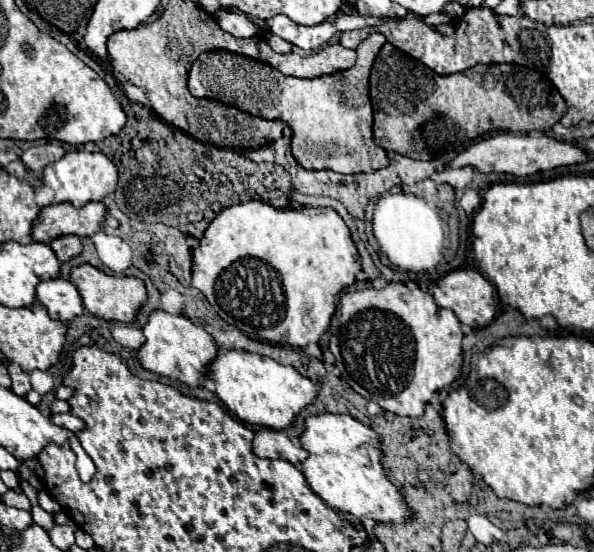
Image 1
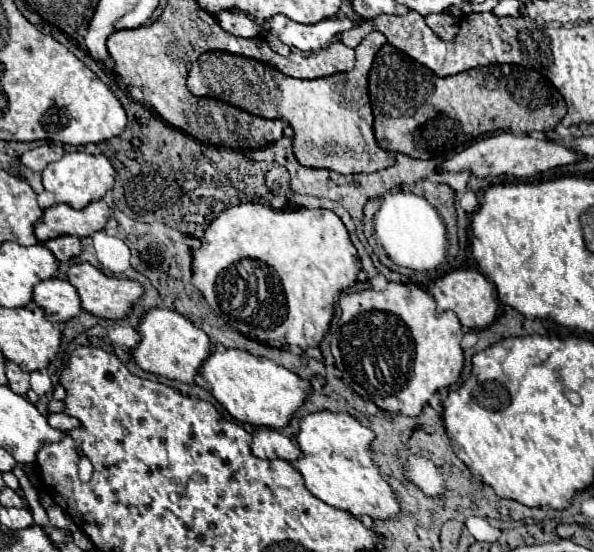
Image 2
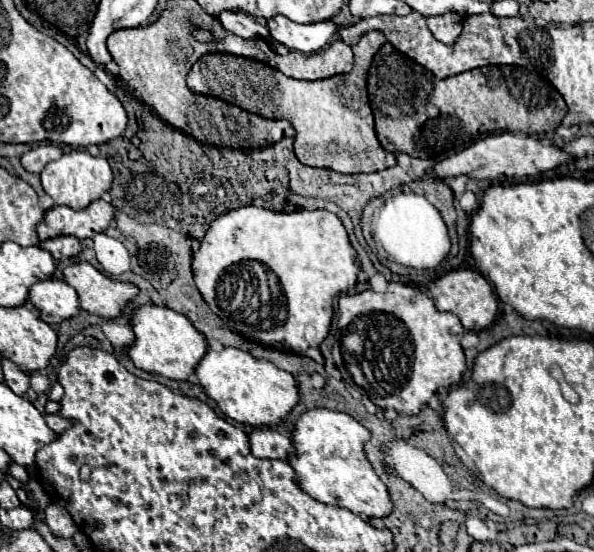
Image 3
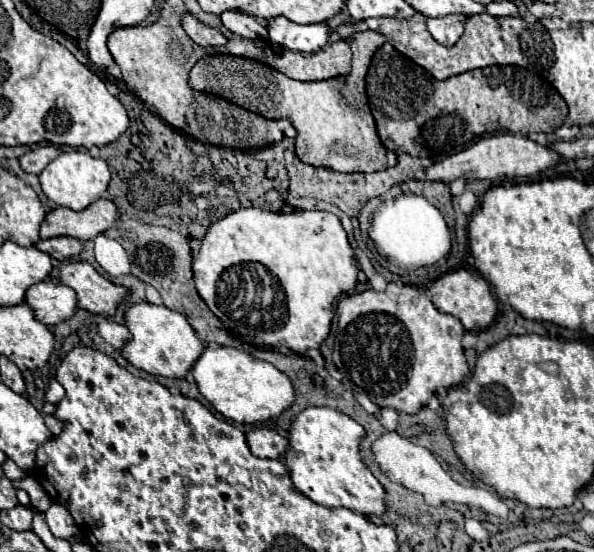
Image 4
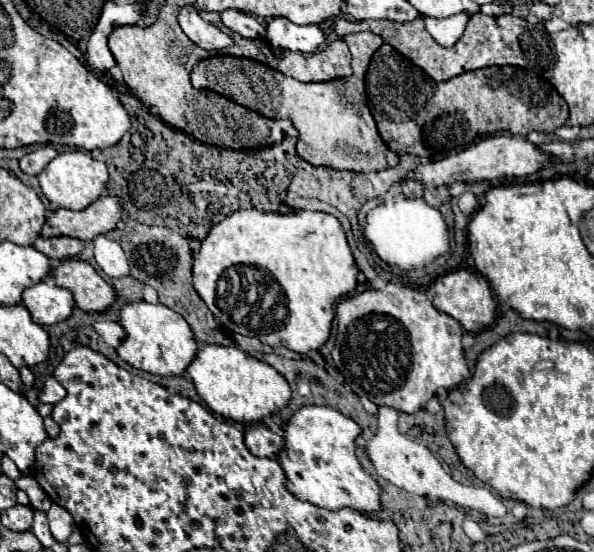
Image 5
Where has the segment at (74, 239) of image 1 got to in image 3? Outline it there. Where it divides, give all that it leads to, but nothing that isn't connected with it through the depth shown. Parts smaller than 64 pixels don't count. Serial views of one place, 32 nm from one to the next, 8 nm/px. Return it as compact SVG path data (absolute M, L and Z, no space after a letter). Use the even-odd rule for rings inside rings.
M58 236L58 238L50 238L40 242L40 246L44 250L48 250L56 260L70 260L74 256L80 254L82 246L80 240L76 236Z

